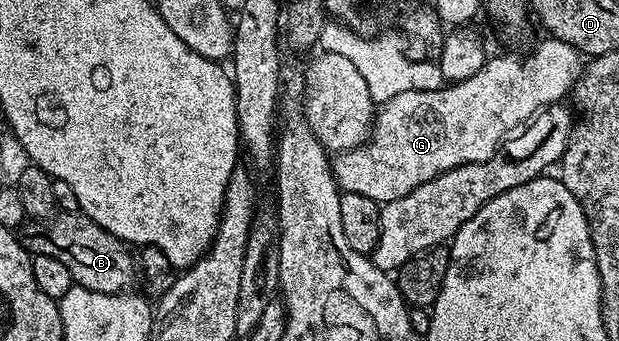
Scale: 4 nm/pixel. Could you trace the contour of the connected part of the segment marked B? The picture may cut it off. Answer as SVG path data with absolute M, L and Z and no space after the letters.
M60 211L50 220L28 223L26 228L27 233L21 236L23 247L36 256L65 262L72 281L78 287L113 294L128 291L132 287L130 284L137 280L137 264L132 249L80 211Z

